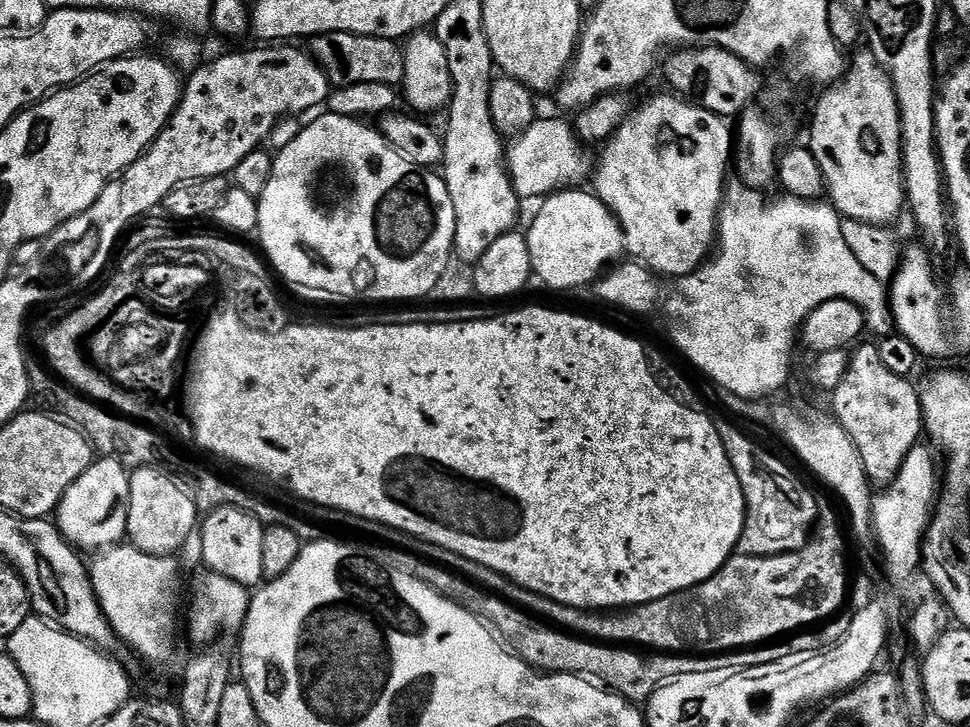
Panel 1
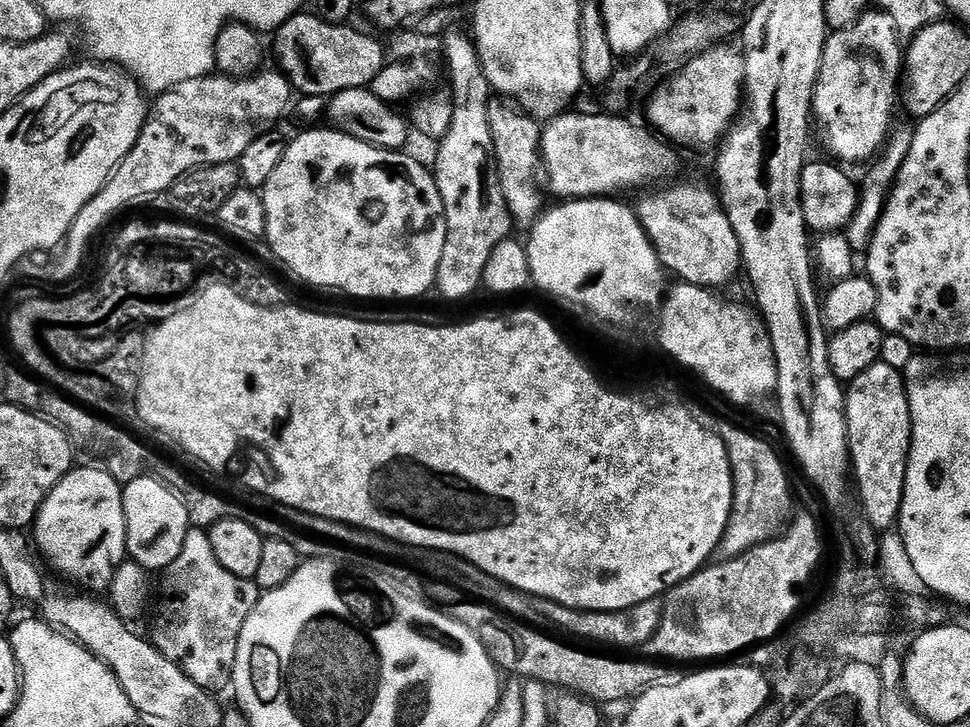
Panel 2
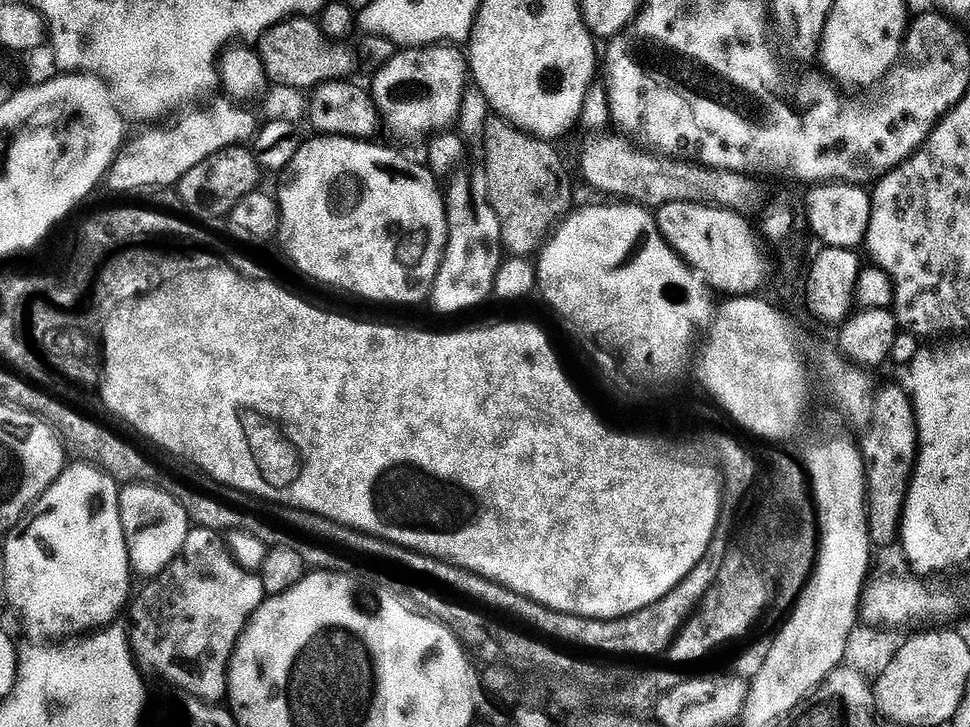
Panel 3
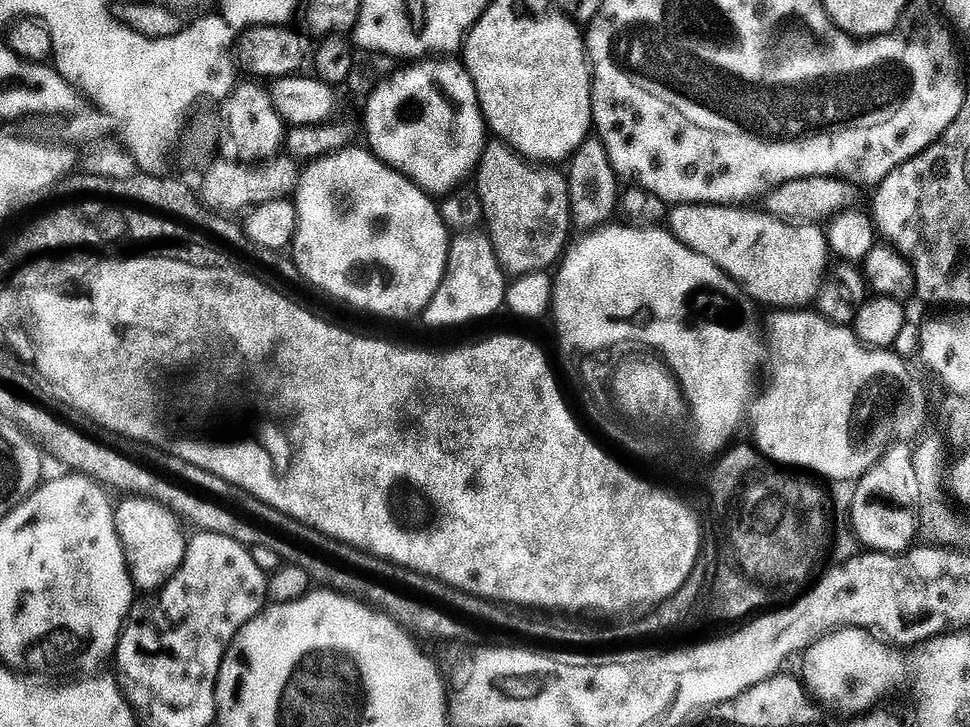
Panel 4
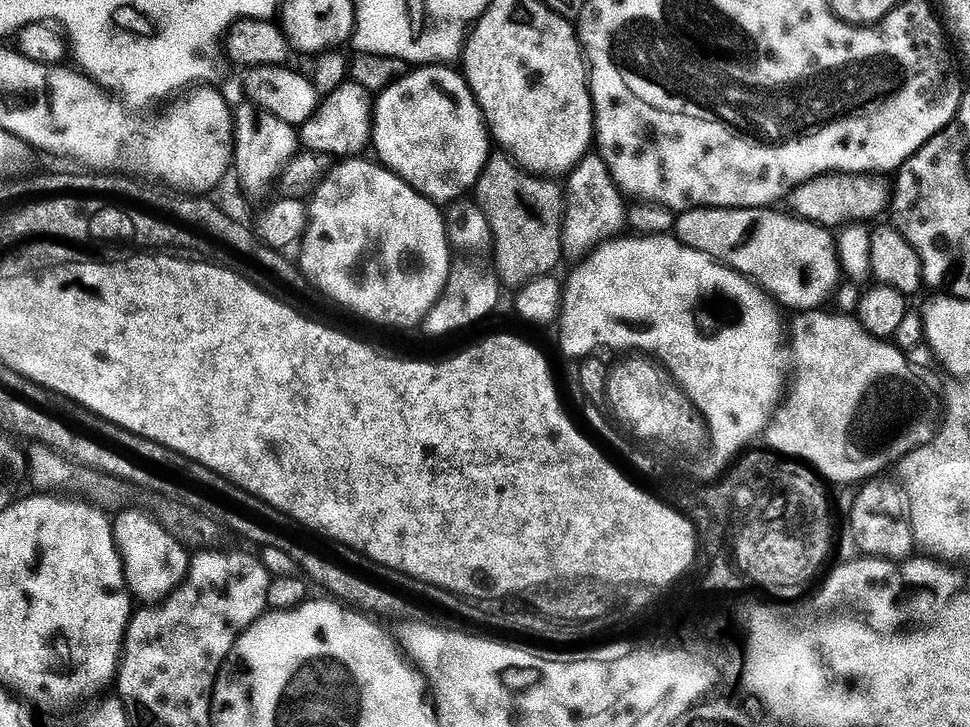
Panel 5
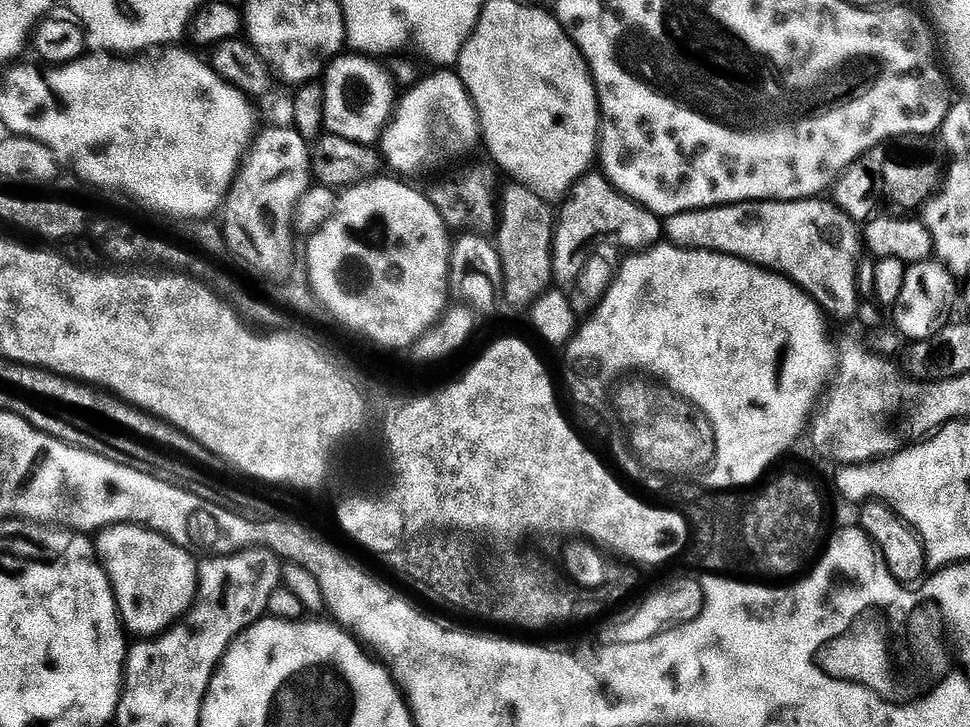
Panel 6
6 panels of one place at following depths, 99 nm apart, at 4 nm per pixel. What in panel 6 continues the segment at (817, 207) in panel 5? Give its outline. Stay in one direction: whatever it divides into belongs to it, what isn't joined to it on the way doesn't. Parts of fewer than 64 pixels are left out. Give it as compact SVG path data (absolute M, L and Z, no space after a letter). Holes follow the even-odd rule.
M872 149L867 156L861 157L841 173L832 188L834 194L833 203L840 212L848 219L858 224L867 223L875 215L876 188L880 178L883 196L908 210L921 209L934 192L929 184L937 185L941 179L941 171L934 164L922 164L910 166L900 162L886 162L882 165L884 158L881 149ZM880 175L880 176L879 176ZM902 184L906 184L906 192L902 192Z

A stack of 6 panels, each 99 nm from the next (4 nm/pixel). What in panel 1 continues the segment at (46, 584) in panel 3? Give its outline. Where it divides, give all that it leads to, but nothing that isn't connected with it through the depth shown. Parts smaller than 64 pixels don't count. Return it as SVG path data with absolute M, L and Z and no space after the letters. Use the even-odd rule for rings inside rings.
M111 458L97 459L70 486L54 513L55 523L65 540L77 550L96 548L103 550L119 545L128 530L128 499L130 498L130 472Z

